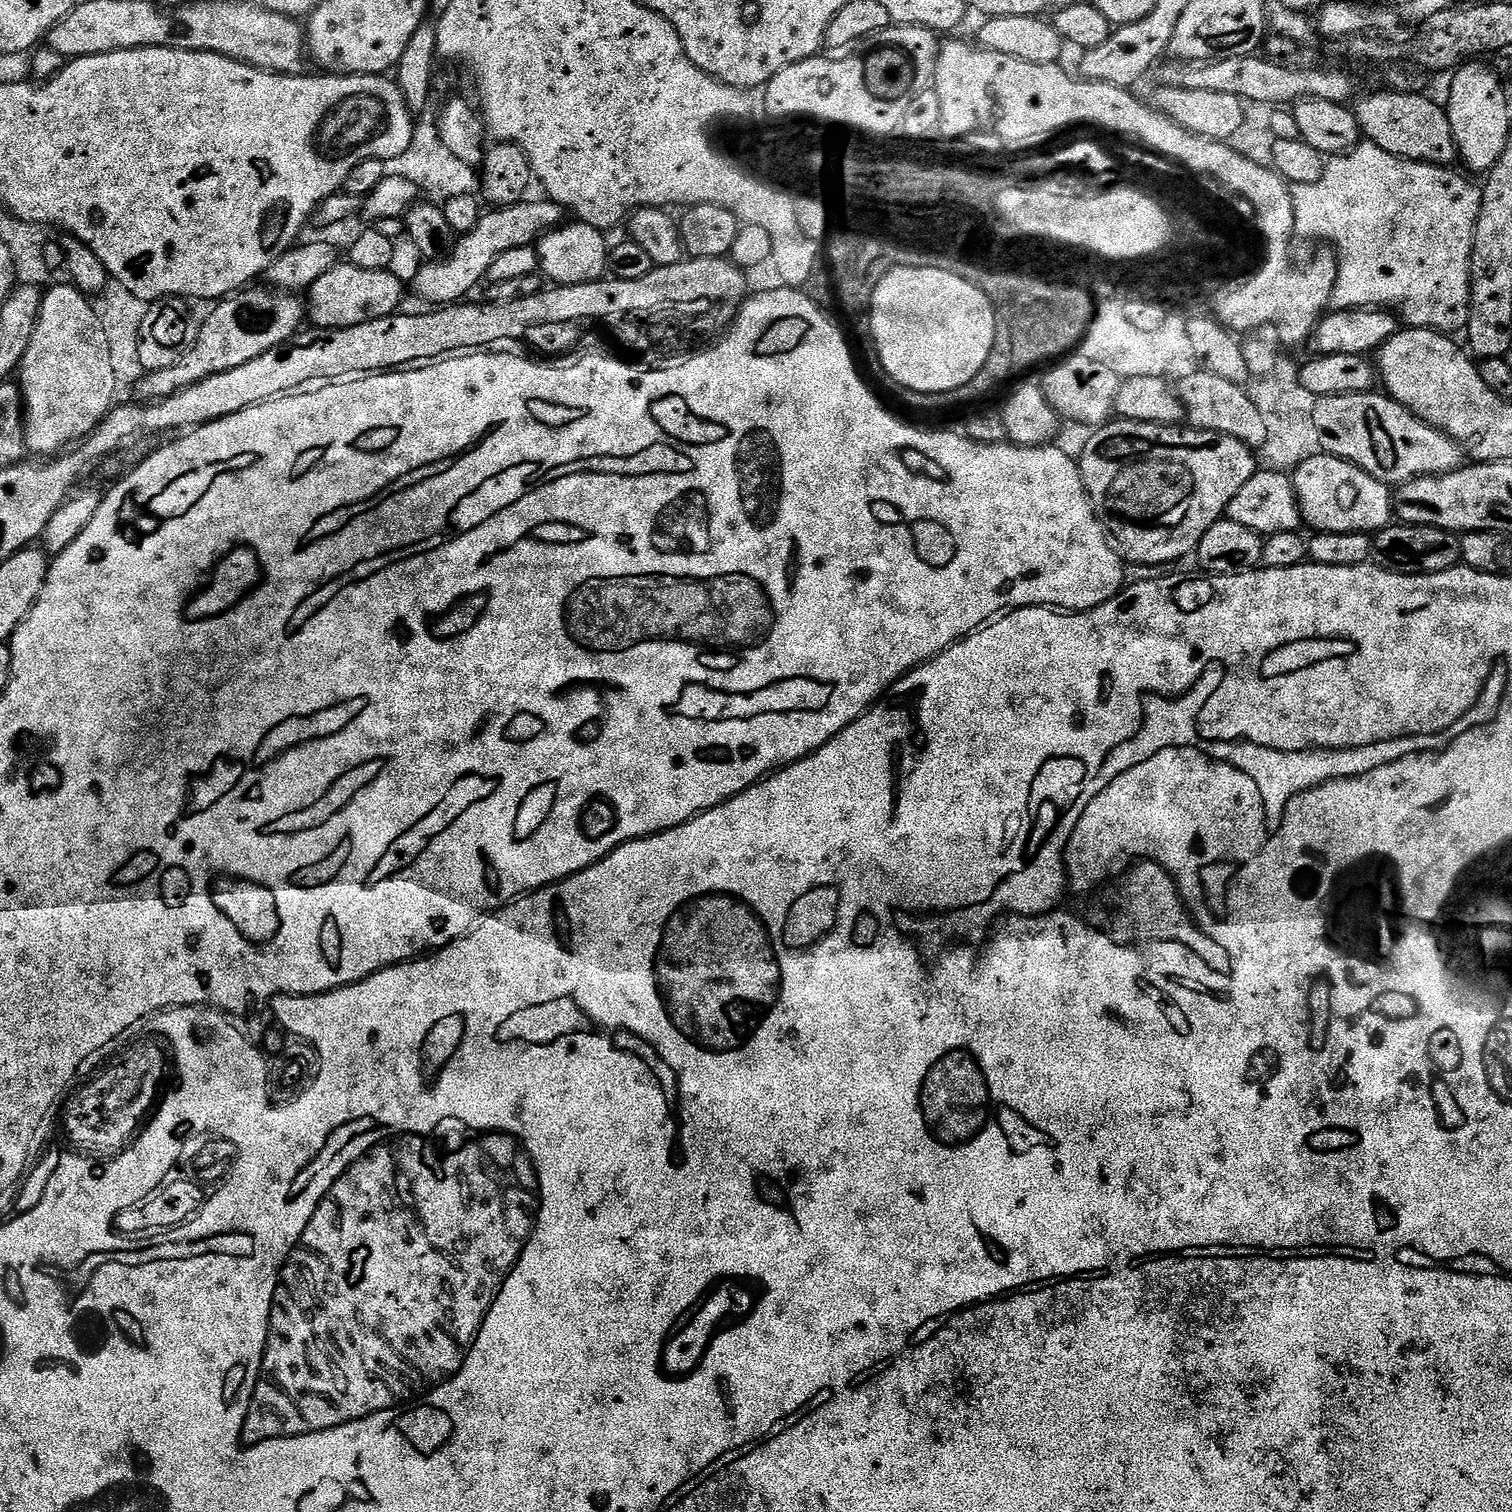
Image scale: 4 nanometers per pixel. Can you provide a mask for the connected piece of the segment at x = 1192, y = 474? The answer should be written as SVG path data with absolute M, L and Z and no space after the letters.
M1116 418L1099 425L1093 432L1096 433L1084 444L1084 453L1078 456L1080 476L1096 517L1110 529L1115 543L1122 549L1123 559L1129 564L1175 565L1183 556L1191 552L1193 555L1206 530L1222 519L1234 494L1258 470L1258 456L1253 449L1238 442L1238 438L1201 428Z

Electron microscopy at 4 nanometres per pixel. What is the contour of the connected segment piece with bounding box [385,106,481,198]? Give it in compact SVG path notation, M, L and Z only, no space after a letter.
M435 107L424 108L415 123L410 146L398 158L385 161L385 175L405 178L421 191L442 194L447 198L458 195L477 195L481 191L477 169L460 158L455 157L441 140L439 115Z

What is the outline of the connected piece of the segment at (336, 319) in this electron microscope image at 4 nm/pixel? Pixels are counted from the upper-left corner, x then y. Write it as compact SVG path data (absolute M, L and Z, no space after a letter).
M341 262L334 266L334 270L322 274L318 282L314 282L306 292L306 316L317 328L349 328L358 326L367 320L377 320L387 316L397 315L400 303L404 300L404 284L395 276L395 271L362 270L358 266Z

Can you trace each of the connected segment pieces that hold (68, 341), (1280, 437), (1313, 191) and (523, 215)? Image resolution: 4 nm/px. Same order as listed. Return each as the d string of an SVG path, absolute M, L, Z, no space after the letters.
M63 282L43 293L34 334L18 372L18 383L24 400L24 443L36 456L52 456L72 442L85 439L112 410L118 392L109 343L91 299L71 283Z
M1280 358L1264 377L1257 378L1247 389L1248 397L1261 413L1265 424L1266 442L1260 449L1260 464L1265 471L1292 472L1307 458L1321 453L1321 438L1314 423L1317 397L1300 384L1299 365Z
M1361 142L1348 152L1333 155L1325 163L1322 178L1318 182L1310 182L1310 186L1291 185L1294 202L1295 235L1305 236L1308 240L1325 240L1336 258L1336 281L1332 291L1331 307L1336 310L1346 308L1374 308L1377 310L1397 310L1398 316L1407 327L1433 328L1435 332L1445 334L1463 333L1468 326L1468 315L1472 305L1472 243L1474 230L1478 222L1478 214L1482 206L1482 188L1479 183L1471 184L1467 175L1459 176L1451 167L1438 164L1423 164L1417 160L1403 160L1394 154L1386 154L1376 144Z
M525 198L519 204L505 208L493 207L492 212L485 211L479 222L468 233L461 235L453 243L443 258L421 263L416 272L416 292L432 306L447 306L465 299L464 296L476 283L487 277L490 266L498 254L506 250L518 250L527 244L535 245L545 232L565 223L566 210L560 204L547 198L532 200Z

